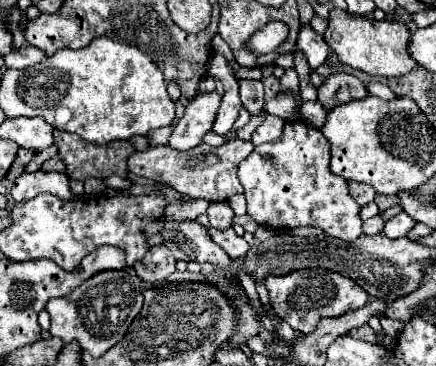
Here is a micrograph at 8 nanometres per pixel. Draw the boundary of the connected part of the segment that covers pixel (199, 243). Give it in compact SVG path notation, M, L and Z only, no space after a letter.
M160 216L156 222L162 222L164 228L160 230L162 244L172 250L176 260L198 260L198 262L212 262L226 270L228 278L234 278L230 272L230 258L228 254L212 242L206 228L194 220L166 220Z

